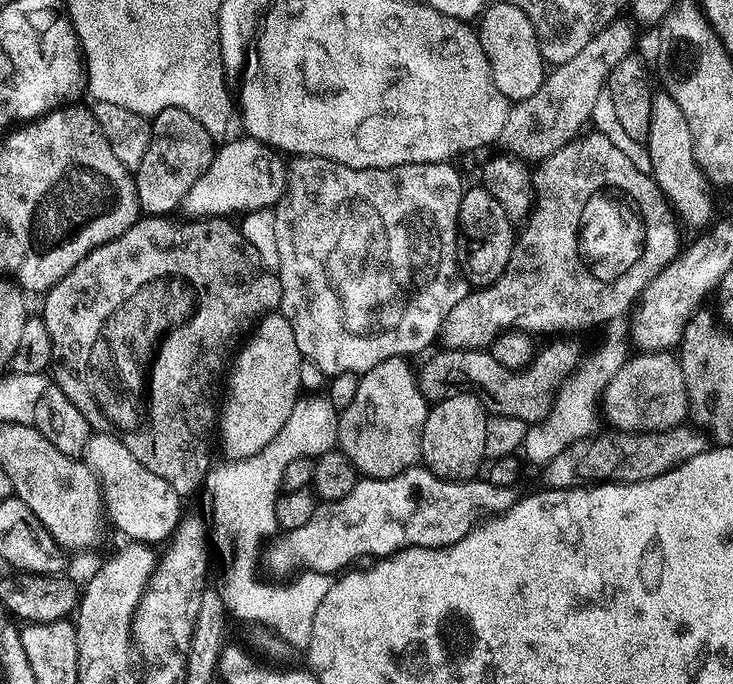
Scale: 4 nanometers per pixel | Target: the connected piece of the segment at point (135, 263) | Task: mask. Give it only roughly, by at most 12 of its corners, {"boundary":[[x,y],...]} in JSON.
{"boundary":[[138,218],[43,293],[51,379],[181,498],[280,278]]}

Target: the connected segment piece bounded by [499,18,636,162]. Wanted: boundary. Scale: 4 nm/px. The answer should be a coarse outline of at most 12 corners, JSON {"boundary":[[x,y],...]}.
{"boundary":[[617,18],[530,98],[509,107],[499,143],[539,162],[585,131],[608,73],[633,55]]}

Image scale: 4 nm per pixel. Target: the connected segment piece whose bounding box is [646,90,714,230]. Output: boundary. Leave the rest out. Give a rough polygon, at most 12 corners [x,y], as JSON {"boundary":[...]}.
{"boundary":[[652,97],[650,175],[677,221],[713,223],[713,185],[686,114]]}

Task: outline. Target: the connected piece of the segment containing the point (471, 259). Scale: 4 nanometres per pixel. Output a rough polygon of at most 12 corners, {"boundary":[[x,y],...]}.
{"boundary":[[484,187],[458,210],[460,271],[472,286],[506,270],[514,222]]}

